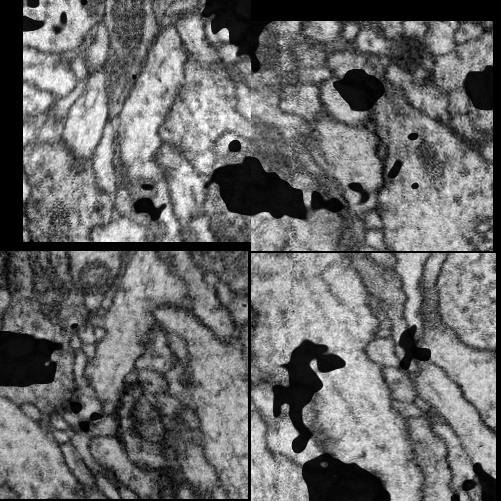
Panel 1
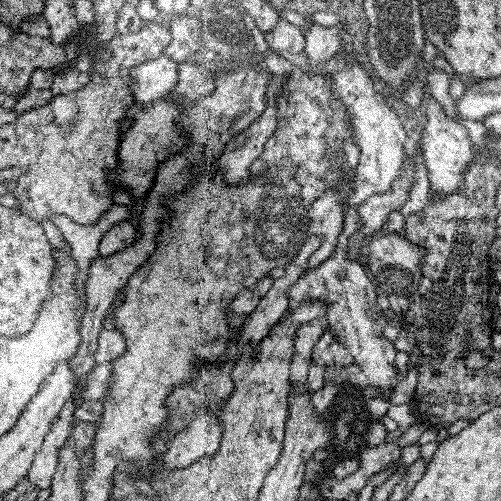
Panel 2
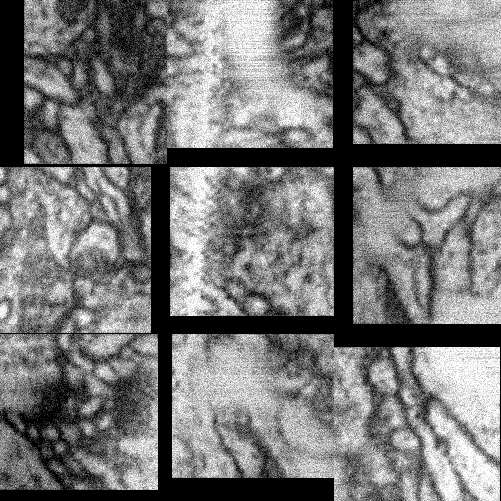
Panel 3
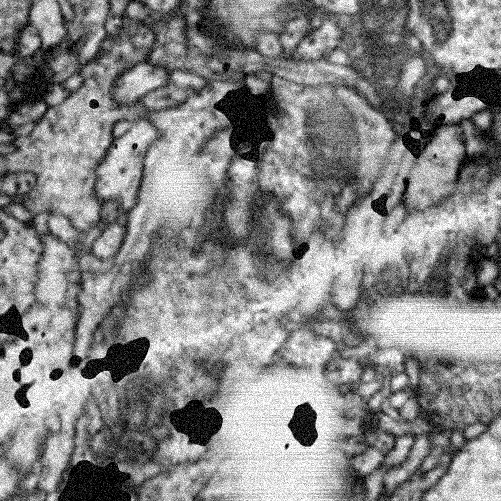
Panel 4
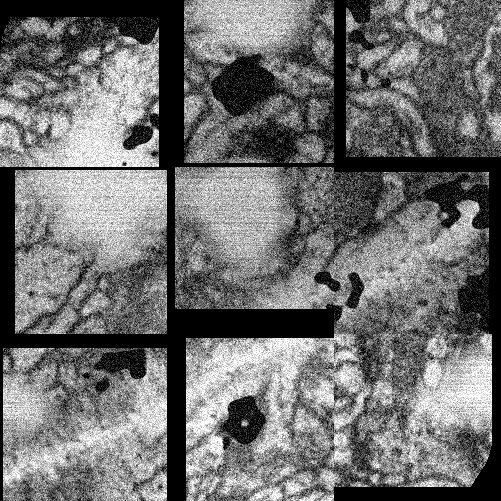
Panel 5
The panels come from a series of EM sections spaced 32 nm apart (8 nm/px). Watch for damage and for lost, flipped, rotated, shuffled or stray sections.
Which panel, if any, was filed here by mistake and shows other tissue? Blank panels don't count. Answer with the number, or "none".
none

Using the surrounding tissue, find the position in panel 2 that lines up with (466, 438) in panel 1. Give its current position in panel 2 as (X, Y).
(36, 440)

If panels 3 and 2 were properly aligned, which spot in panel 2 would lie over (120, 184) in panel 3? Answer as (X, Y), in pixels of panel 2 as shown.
(367, 191)

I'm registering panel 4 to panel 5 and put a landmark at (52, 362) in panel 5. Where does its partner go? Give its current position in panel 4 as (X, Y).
(94, 405)

